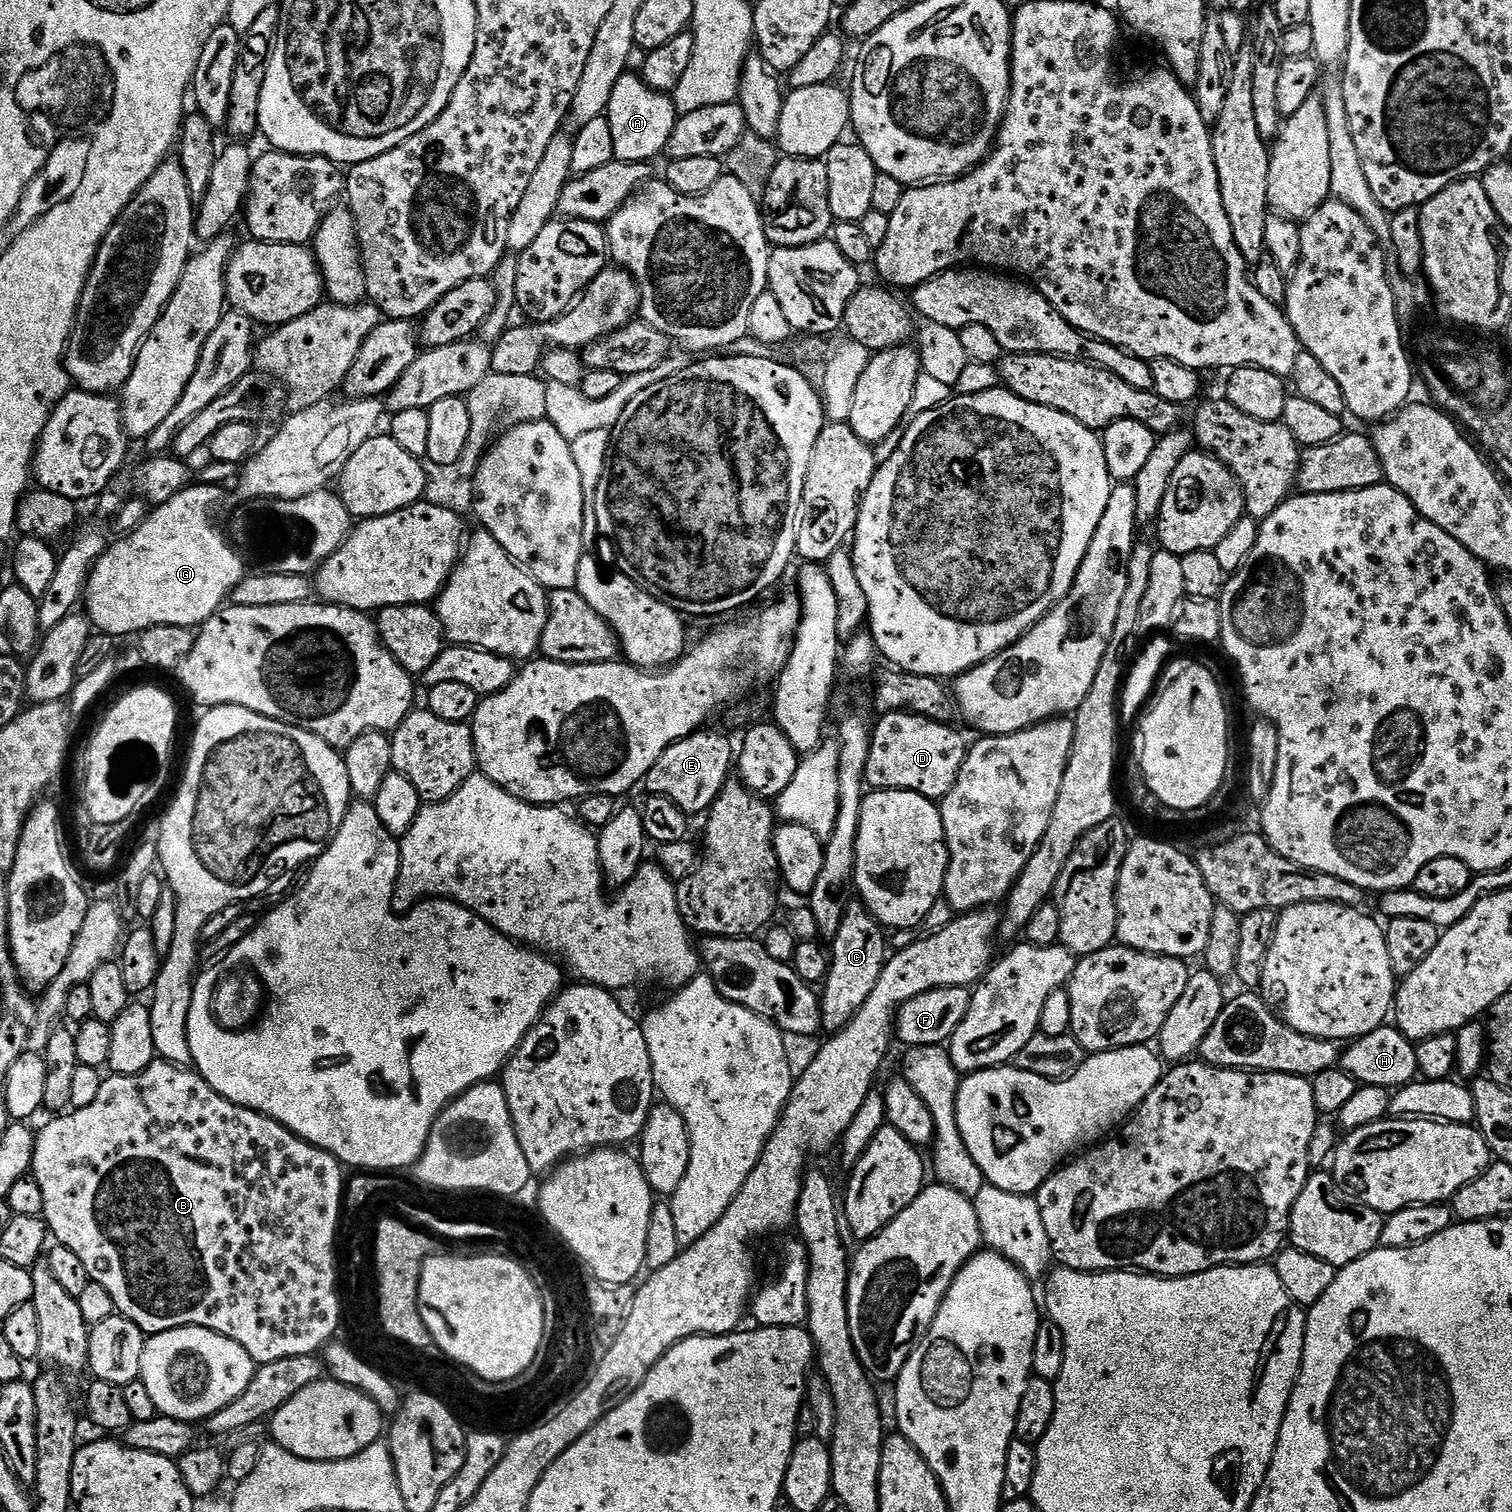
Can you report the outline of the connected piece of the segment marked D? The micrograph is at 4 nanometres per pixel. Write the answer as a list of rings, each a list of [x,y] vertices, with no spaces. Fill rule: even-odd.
[[[886,712],[872,728],[870,758],[866,762],[864,779],[872,790],[889,788],[922,794],[939,802],[958,782],[958,770],[968,753],[969,745],[952,729],[951,723],[939,724],[913,712]]]

